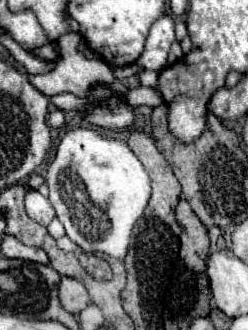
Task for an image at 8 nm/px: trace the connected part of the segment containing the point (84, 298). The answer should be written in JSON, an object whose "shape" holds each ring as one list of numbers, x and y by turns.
{"shape":[[63,276,61,278,61,284,59,284,59,298,61,298,61,304,67,312,71,314,77,314,81,312,91,300,89,300,89,294,85,290,85,286,75,280,75,278,69,278,69,276]]}

